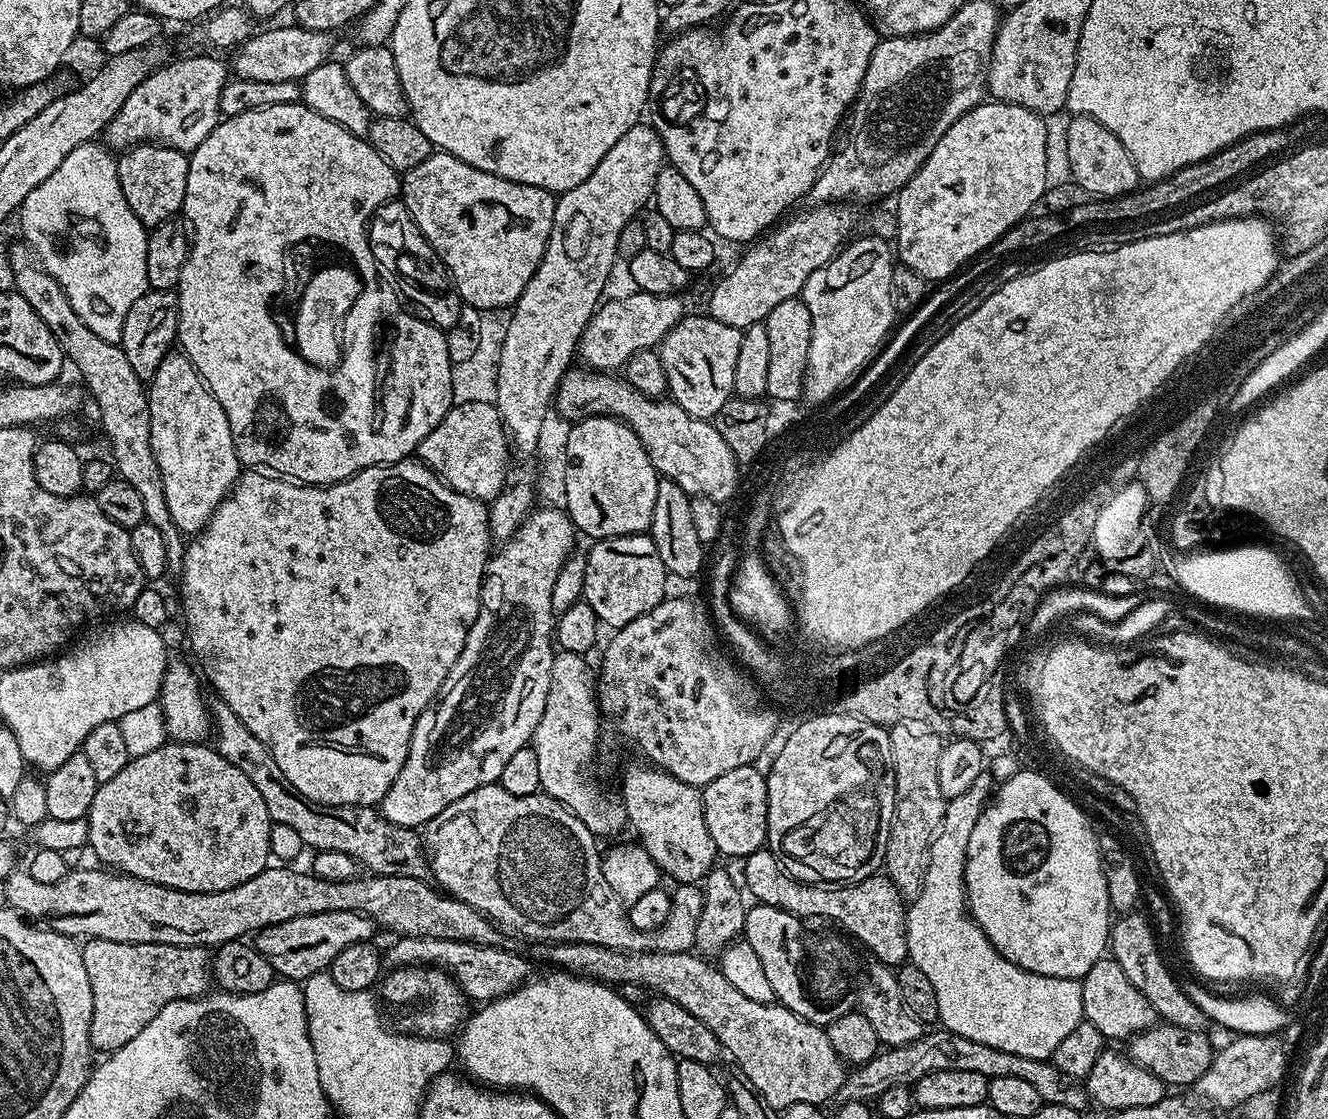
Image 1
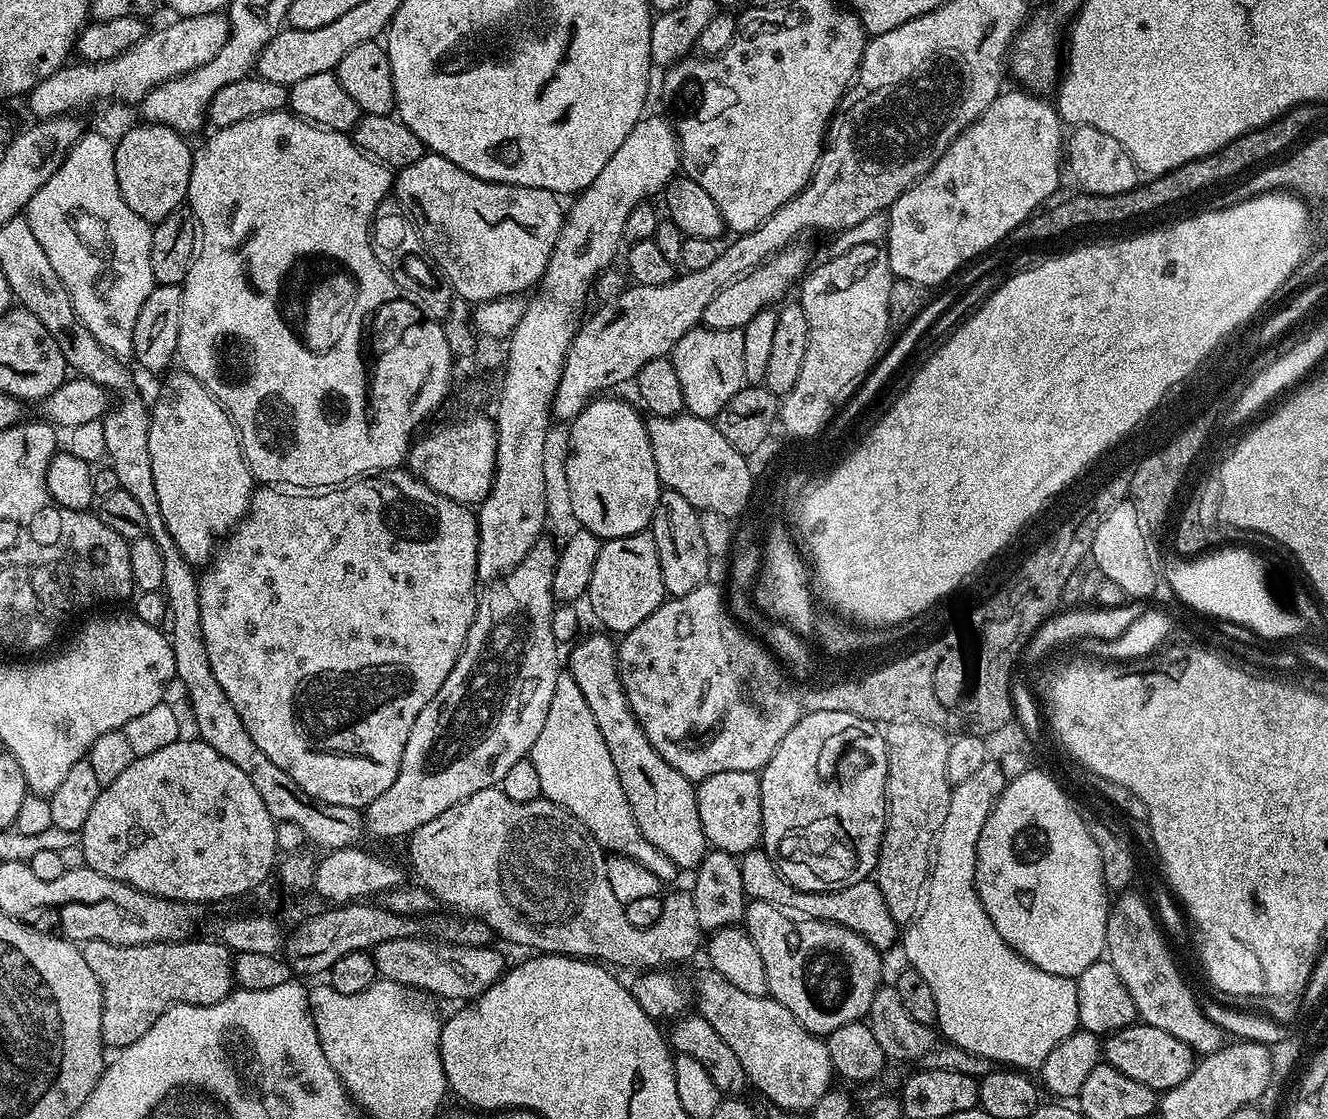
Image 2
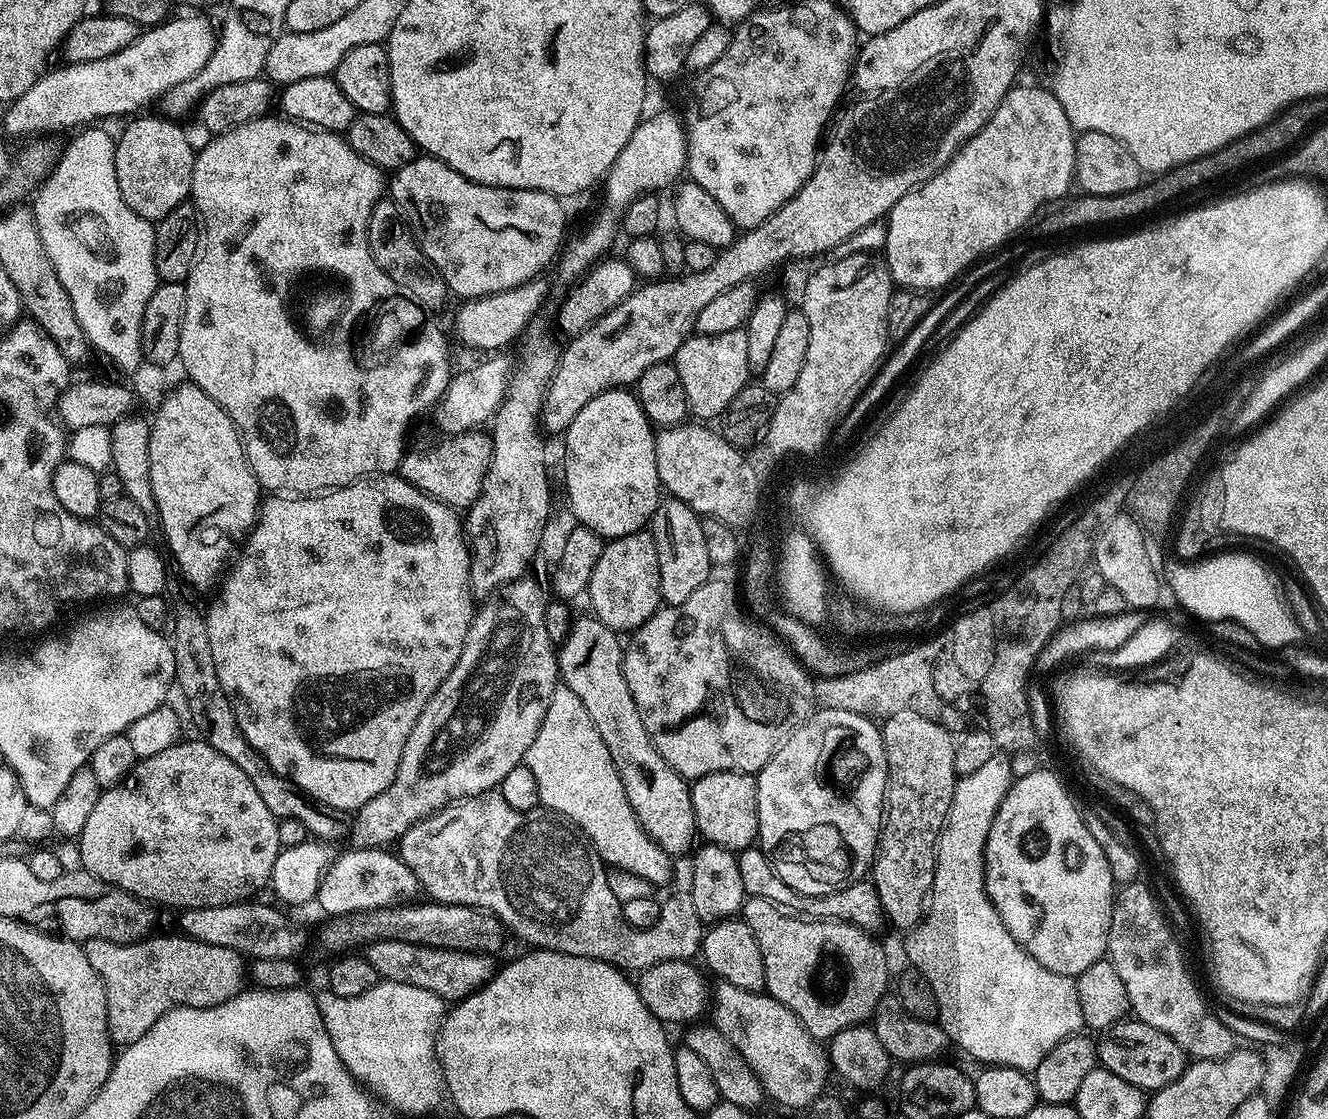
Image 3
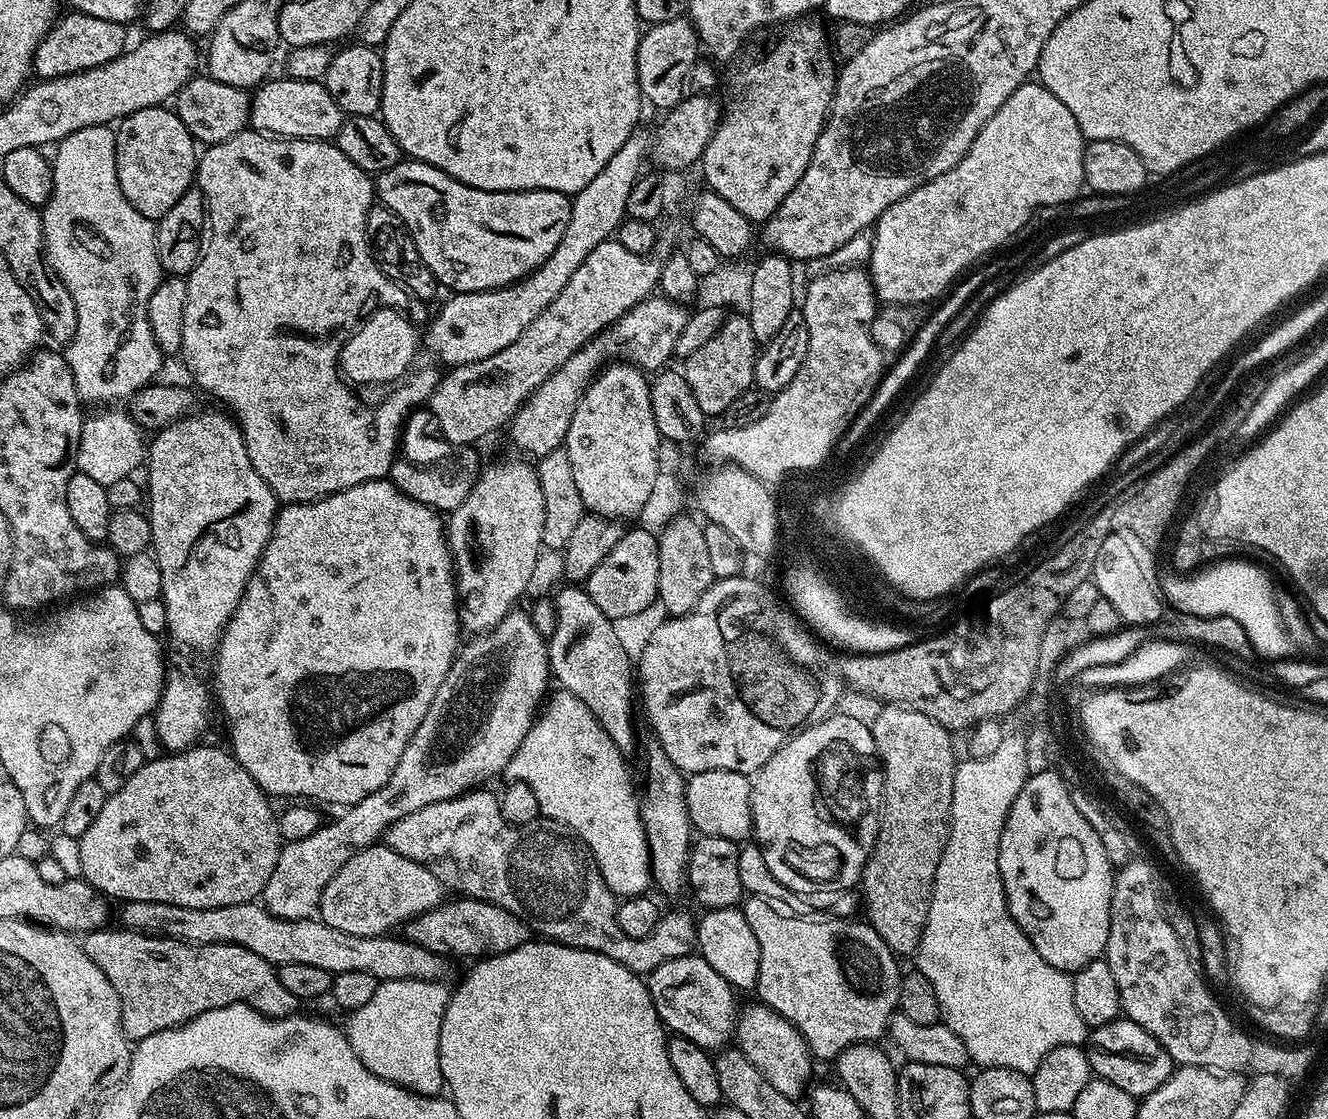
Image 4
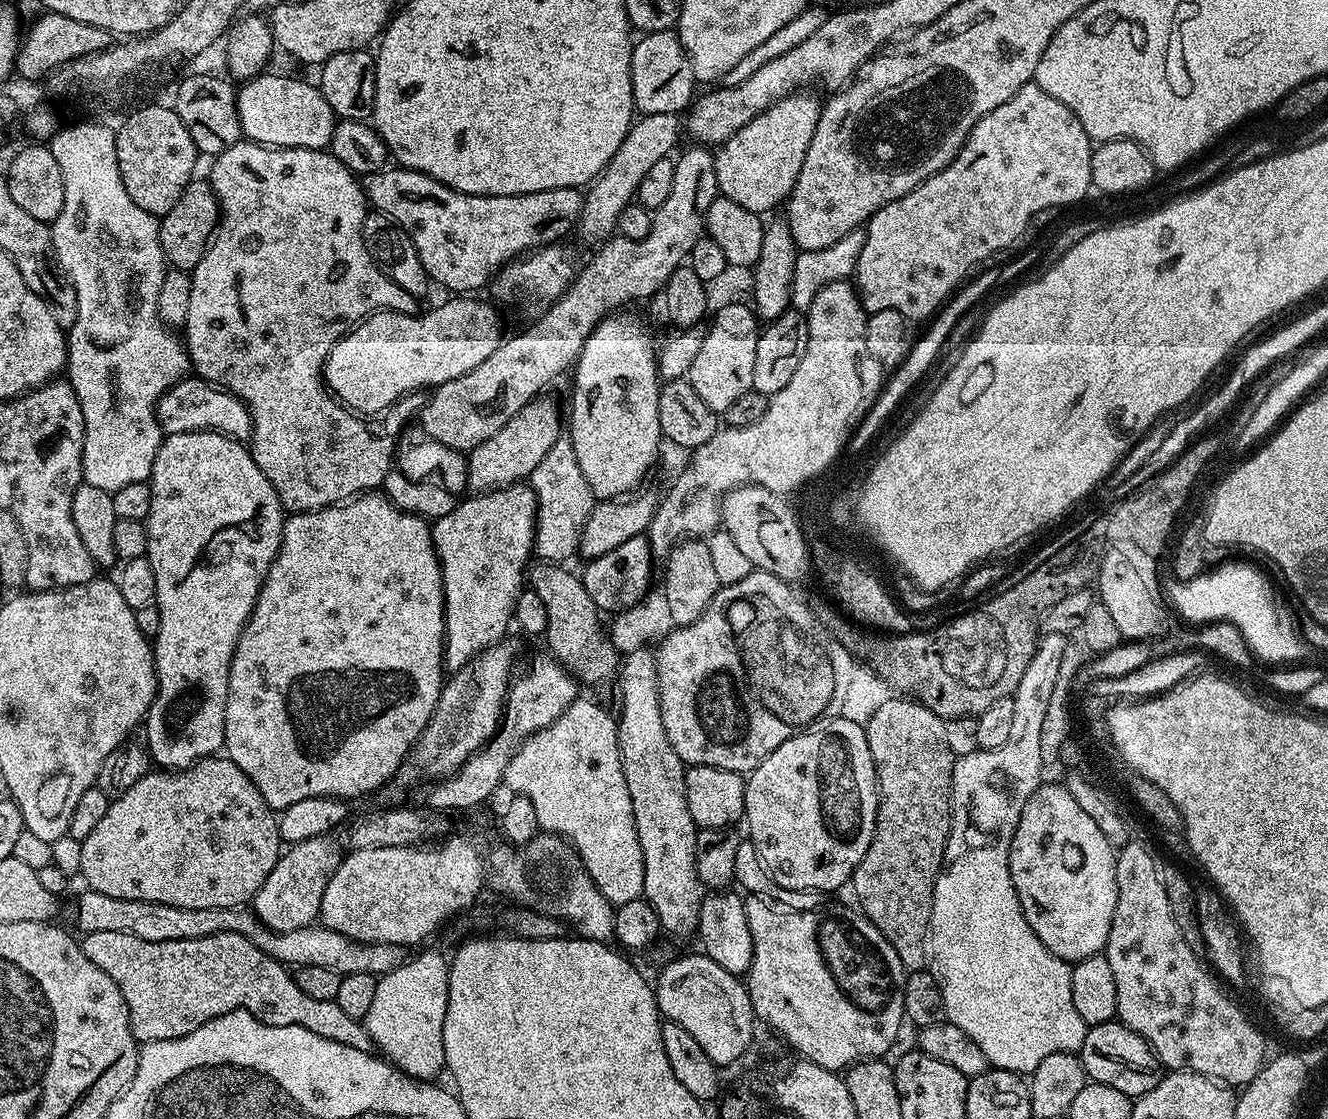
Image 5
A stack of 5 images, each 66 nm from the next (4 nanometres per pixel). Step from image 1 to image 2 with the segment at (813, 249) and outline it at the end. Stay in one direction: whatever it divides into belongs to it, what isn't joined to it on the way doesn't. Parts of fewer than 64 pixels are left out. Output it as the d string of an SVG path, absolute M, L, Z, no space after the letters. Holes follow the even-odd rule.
M789 246L781 252L775 252L769 260L764 261L751 272L747 272L745 276L731 280L722 290L718 290L718 294L714 294L714 298L710 298L710 306L704 308L703 327L718 330L730 330L731 328L743 330L746 322L750 322L750 318L754 318L754 314L779 305L785 299L783 296L791 290L792 283L794 283L794 288L809 267L807 250L796 247L800 246Z

